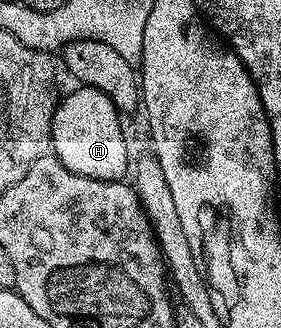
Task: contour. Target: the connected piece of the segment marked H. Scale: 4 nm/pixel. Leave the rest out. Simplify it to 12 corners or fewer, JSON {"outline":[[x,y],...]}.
{"outline":[[77,86],[53,109],[52,155],[69,172],[126,179],[122,113]]}

